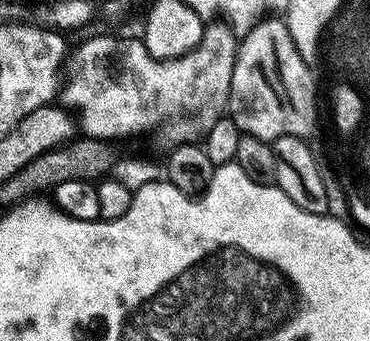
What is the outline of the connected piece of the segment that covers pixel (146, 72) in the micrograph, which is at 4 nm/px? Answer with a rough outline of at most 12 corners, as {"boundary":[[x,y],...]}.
{"boundary":[[238,36],[71,48],[58,99],[90,139],[199,144],[225,118]]}

